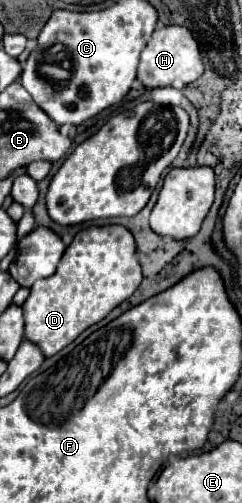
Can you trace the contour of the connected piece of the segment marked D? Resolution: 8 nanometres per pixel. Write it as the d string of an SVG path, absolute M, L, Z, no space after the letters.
M120 225L78 231L64 251L56 273L32 285L30 295L22 305L24 339L38 345L44 357L52 357L126 301L142 281L142 269L134 247L132 233Z

